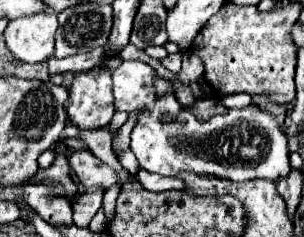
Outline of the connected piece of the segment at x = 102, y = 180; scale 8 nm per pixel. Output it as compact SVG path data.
M59 141L59 143L53 145L53 151L57 155L67 157L71 169L75 171L75 175L79 177L79 181L85 187L103 187L103 189L109 189L111 185L119 183L115 171L109 165L101 163L93 155L93 151L89 151L89 149L73 149L65 141Z

